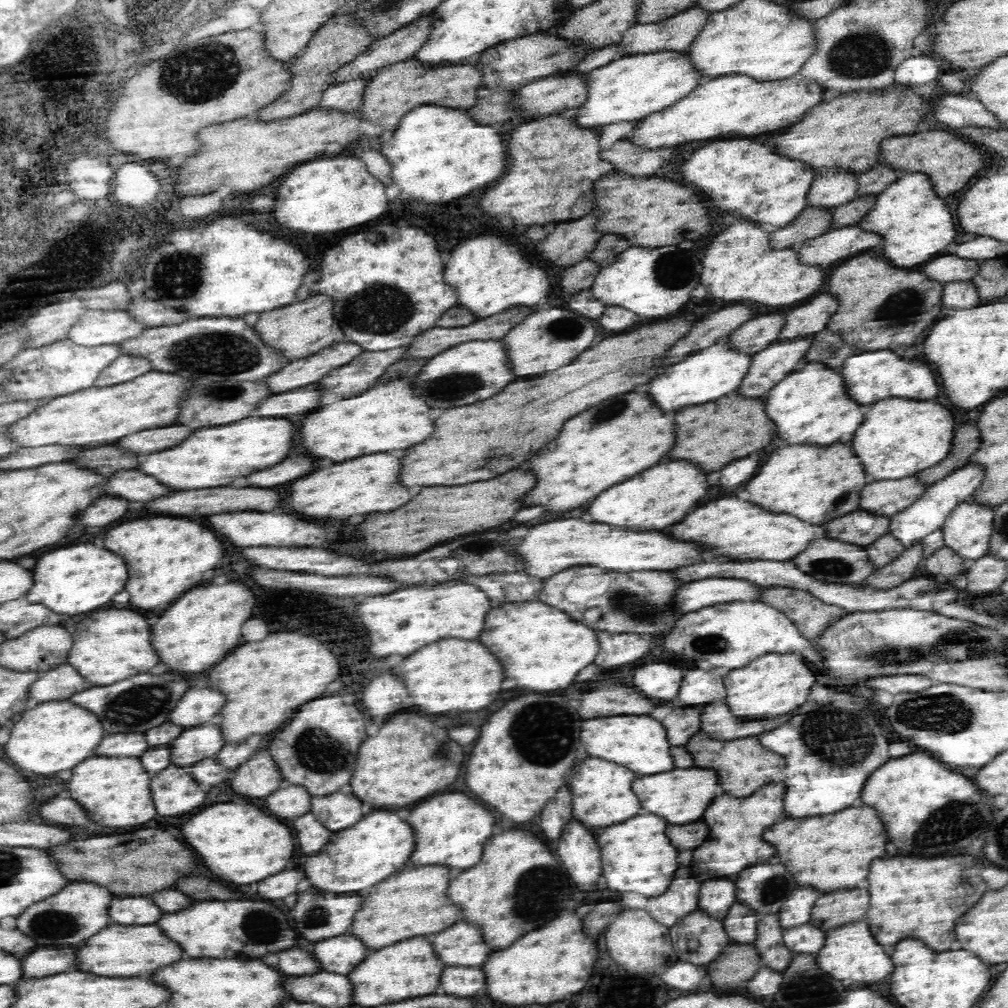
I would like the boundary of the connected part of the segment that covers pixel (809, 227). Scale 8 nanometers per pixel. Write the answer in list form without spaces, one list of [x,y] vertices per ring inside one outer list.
[[[811,207],[804,209],[789,226],[768,234],[769,248],[784,250],[799,247],[811,238],[826,234],[833,220],[833,209]]]

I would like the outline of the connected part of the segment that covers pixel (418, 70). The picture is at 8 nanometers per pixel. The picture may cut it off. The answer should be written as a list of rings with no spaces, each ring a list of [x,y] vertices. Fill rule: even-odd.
[[[413,57],[377,70],[370,82],[363,88],[360,110],[366,114],[368,122],[380,122],[382,126],[395,130],[406,112],[422,105],[438,105],[443,108],[467,110],[478,102],[478,88],[481,74],[474,64],[444,65],[425,68]]]

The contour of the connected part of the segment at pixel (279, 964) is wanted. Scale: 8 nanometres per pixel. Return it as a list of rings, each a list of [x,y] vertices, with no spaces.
[[[292,948],[292,950],[282,950],[276,954],[266,954],[262,958],[262,962],[286,972],[288,976],[290,974],[318,974],[318,972],[322,972],[316,968],[317,964],[310,964],[310,954],[306,950]]]

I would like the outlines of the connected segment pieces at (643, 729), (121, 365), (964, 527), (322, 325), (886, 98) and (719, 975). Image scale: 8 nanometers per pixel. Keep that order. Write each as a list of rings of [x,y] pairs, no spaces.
[[[606,716],[592,718],[582,724],[580,734],[582,746],[590,756],[622,764],[636,774],[658,774],[674,768],[674,758],[670,754],[670,742],[662,724],[650,716]]]
[[[119,356],[113,360],[96,378],[97,387],[116,386],[123,382],[130,382],[137,376],[142,376],[150,370],[149,362],[142,357]]]
[[[972,500],[957,504],[942,524],[943,544],[967,560],[975,561],[982,558],[983,555],[986,555],[987,542],[994,532],[994,527],[991,526],[991,523],[994,522],[994,509],[974,504]]]
[[[306,298],[281,309],[260,313],[255,332],[264,346],[271,352],[278,352],[288,362],[312,356],[326,347],[344,342],[342,330],[338,330],[338,322],[334,322],[334,313],[330,312],[330,298]]]
[[[892,84],[890,87],[873,91],[859,90],[852,93],[830,94],[827,98],[830,100],[824,98],[804,115],[802,122],[794,124],[788,132],[780,136],[780,142],[776,143],[776,154],[779,157],[800,161],[817,171],[836,169],[858,176],[860,173],[871,170],[876,164],[880,164],[879,147],[882,140],[914,133],[916,126],[929,118],[930,106],[932,106],[930,96],[925,98],[917,94],[916,90],[912,90],[912,85]]]
[[[730,942],[722,954],[708,965],[708,974],[712,976],[716,988],[728,990],[750,980],[760,968],[763,966],[759,962],[758,952],[755,952],[754,943]]]

